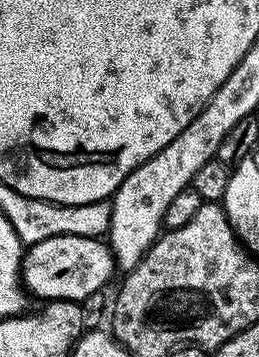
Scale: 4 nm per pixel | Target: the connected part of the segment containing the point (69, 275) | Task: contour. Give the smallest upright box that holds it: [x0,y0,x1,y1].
[20,235,117,301]

